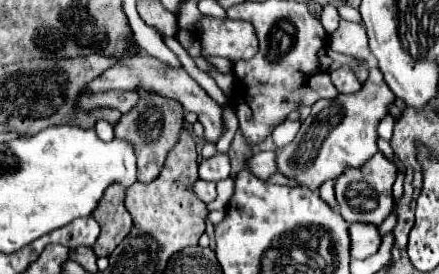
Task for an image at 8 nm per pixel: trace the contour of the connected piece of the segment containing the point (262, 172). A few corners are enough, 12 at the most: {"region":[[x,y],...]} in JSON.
{"region":[[259,153],[249,171],[261,181],[277,171],[275,153]]}

